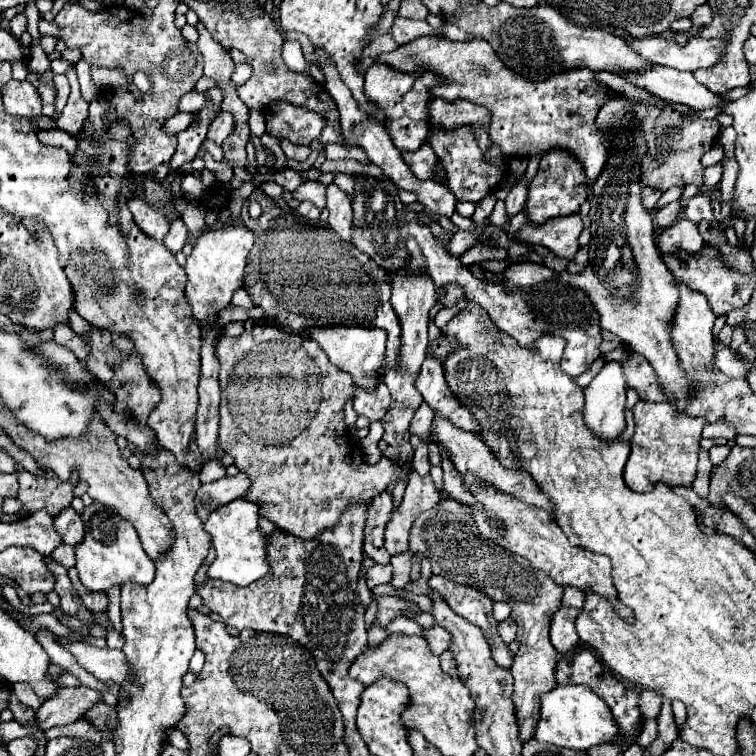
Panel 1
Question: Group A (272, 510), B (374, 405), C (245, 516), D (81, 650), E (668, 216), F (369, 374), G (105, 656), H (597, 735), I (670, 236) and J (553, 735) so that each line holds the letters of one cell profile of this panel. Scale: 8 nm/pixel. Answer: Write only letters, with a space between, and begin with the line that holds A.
A
B
C
D G
E
F
H J
I

